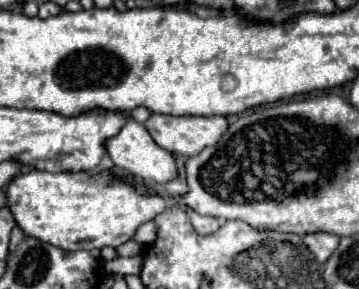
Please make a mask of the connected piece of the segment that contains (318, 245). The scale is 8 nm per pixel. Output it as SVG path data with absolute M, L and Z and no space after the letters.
M316 232L316 234L306 234L304 236L304 244L310 248L310 252L314 254L318 264L324 264L332 256L338 242L340 242L338 236L326 234L326 232Z

